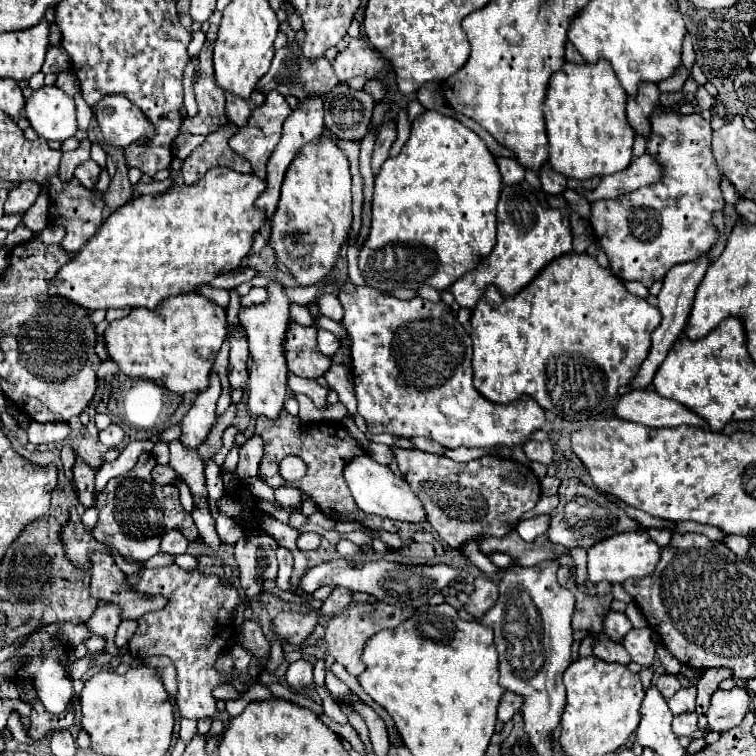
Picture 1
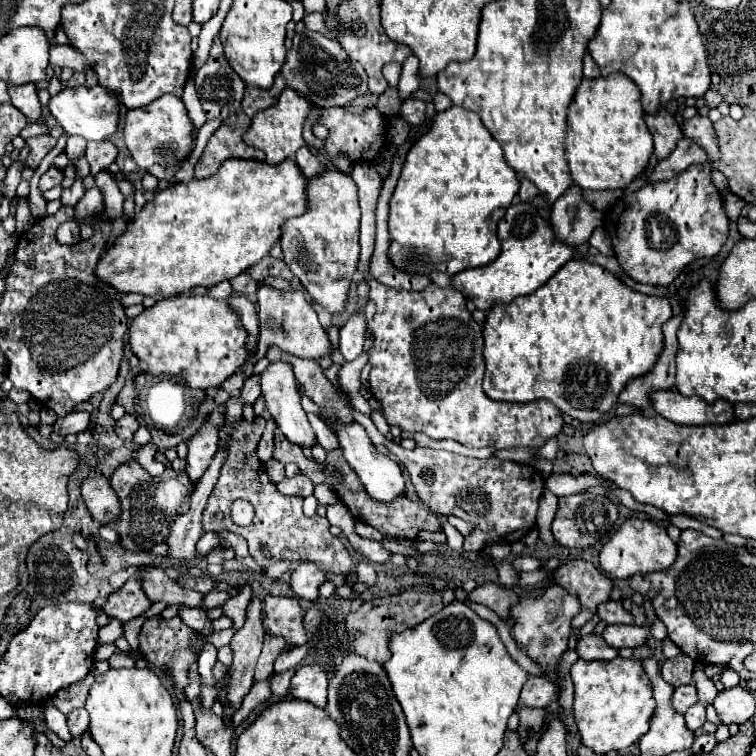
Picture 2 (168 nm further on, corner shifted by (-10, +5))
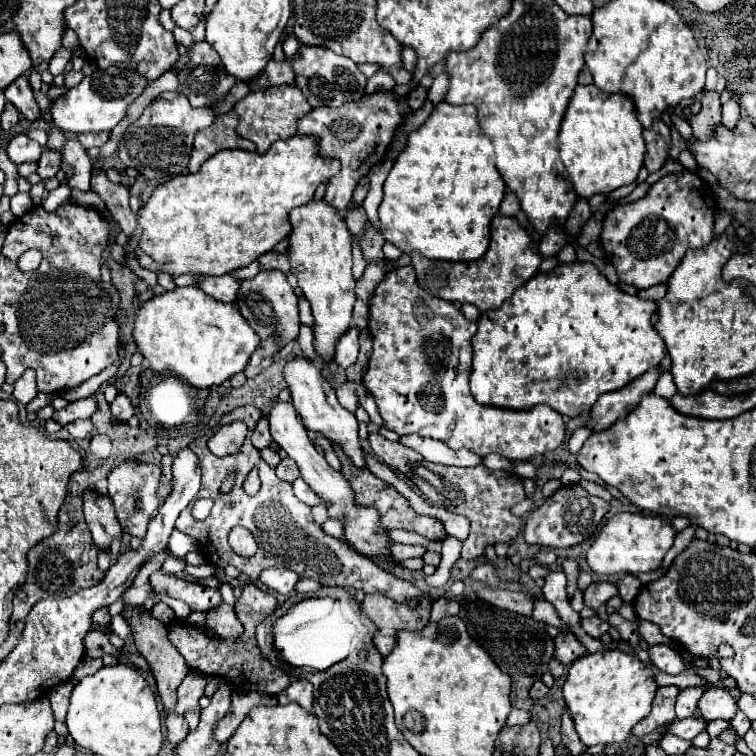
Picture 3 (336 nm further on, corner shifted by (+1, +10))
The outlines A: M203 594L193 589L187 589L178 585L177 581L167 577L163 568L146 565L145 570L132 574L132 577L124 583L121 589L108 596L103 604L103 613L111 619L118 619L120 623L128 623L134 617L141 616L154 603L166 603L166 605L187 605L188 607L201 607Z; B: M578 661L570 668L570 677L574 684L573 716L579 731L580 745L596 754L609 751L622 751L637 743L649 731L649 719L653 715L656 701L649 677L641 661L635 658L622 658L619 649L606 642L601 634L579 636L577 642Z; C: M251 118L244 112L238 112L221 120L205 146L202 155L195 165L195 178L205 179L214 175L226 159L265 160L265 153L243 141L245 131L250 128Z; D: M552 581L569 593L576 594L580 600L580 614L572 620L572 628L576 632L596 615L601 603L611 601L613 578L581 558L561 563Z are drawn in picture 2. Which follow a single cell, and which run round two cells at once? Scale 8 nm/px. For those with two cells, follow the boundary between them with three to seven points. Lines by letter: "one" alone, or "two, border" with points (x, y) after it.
A: two, border (139, 575), (140, 588), (152, 603)
B: two, border (618, 656), (611, 659), (592, 660), (579, 658)
C: one
D: one

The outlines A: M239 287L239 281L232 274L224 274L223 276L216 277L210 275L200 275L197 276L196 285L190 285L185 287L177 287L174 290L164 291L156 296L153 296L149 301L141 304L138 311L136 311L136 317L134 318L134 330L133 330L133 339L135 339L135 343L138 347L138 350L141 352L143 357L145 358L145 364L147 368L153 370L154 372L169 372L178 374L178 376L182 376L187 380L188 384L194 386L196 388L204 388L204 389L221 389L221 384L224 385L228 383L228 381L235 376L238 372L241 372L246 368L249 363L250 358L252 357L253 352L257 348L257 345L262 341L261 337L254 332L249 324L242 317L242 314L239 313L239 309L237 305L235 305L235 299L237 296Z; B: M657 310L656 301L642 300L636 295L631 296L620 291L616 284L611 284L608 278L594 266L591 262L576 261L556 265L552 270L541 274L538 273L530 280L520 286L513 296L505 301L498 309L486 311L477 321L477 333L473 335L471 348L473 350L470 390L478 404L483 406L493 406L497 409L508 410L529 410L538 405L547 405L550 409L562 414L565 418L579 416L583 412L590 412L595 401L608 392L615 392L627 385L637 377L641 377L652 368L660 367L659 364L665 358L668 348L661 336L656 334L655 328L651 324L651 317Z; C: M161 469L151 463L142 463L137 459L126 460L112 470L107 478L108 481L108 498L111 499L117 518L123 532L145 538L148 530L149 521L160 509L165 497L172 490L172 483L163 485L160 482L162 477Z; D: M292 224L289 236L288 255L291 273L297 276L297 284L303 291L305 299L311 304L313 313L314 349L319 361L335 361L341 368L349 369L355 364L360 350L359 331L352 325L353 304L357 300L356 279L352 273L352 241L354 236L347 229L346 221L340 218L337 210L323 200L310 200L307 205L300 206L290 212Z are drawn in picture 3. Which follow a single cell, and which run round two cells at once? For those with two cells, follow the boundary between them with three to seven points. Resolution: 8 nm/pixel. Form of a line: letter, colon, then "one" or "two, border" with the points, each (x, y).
A: two, border (196, 284), (210, 296), (223, 302), (233, 303)
B: one
C: one
D: two, border (352, 326), (336, 341), (334, 360)

